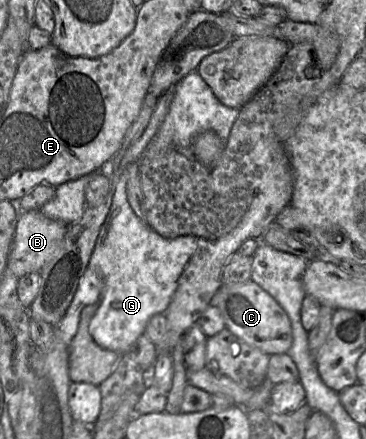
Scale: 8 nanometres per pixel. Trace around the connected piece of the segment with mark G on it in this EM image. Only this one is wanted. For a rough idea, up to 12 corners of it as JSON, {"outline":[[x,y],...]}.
{"outline":[[116,184],[57,326],[121,355],[165,314],[197,249],[164,238]]}

